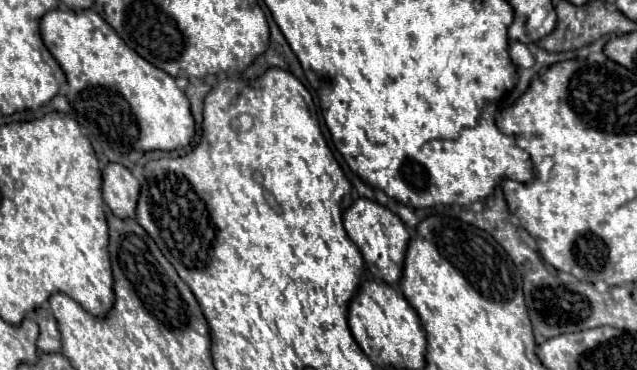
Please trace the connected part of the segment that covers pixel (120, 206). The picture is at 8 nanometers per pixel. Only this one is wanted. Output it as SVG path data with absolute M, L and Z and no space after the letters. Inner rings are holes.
M107 164L103 170L103 198L117 218L135 218L139 192L137 178L125 166Z

